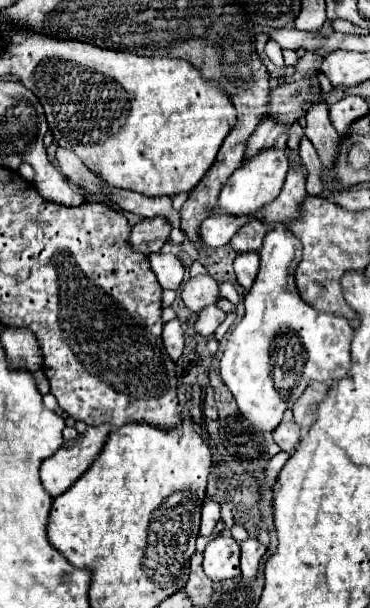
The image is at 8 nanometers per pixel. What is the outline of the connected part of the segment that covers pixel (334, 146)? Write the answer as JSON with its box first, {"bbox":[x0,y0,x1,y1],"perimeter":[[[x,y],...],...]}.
{"bbox":[305,102,341,170],"perimeter":[[[323,102],[313,104],[309,108],[305,120],[307,120],[305,136],[313,142],[323,168],[331,170],[331,164],[335,164],[335,152],[339,152],[341,136],[335,132],[335,128],[329,120],[329,106]]]}

